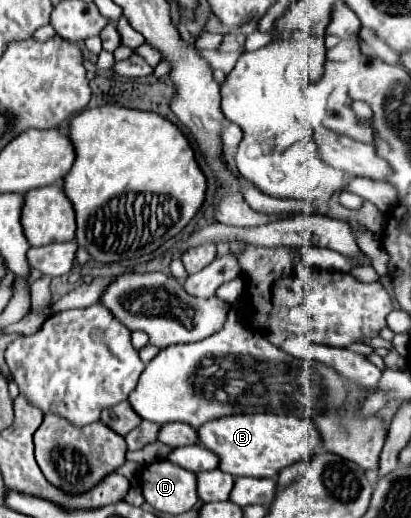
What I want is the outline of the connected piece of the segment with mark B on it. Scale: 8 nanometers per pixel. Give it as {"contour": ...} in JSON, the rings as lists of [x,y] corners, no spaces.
{"contour":[[[236,414],[206,422],[198,430],[200,442],[220,456],[220,470],[232,476],[276,478],[286,466],[308,460],[320,444],[320,432],[306,416]]]}

